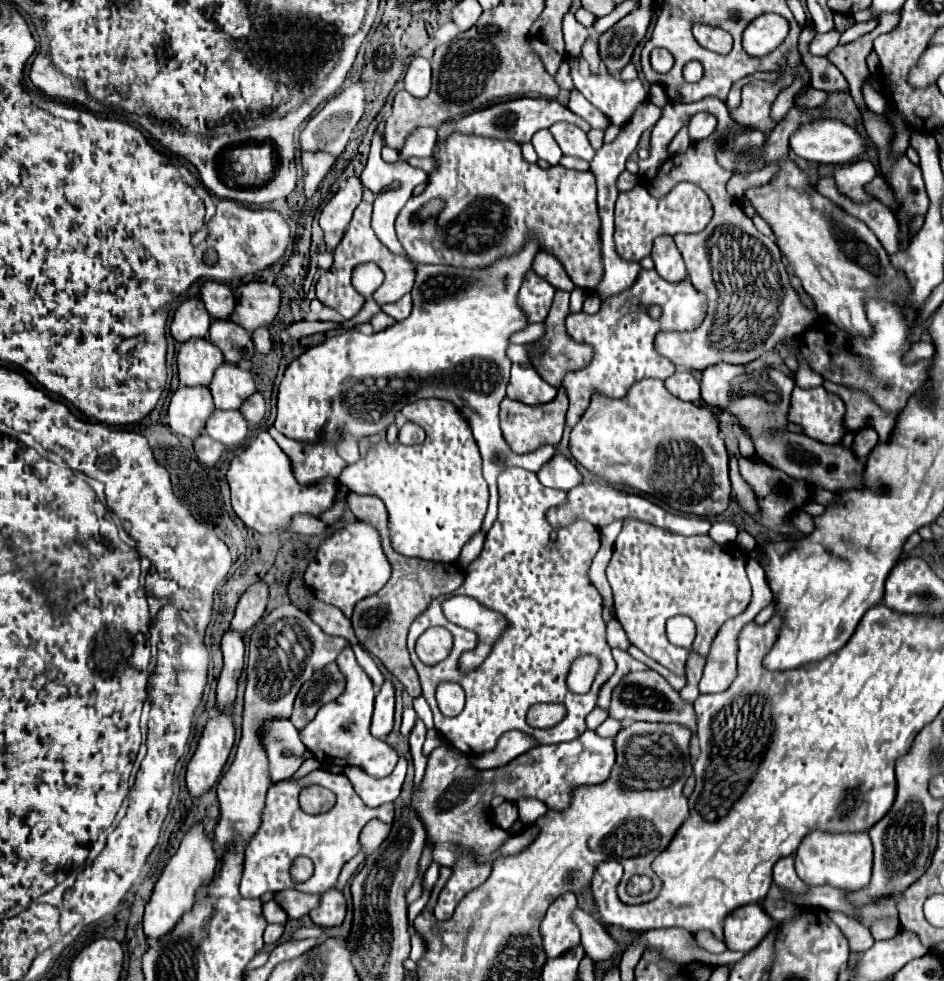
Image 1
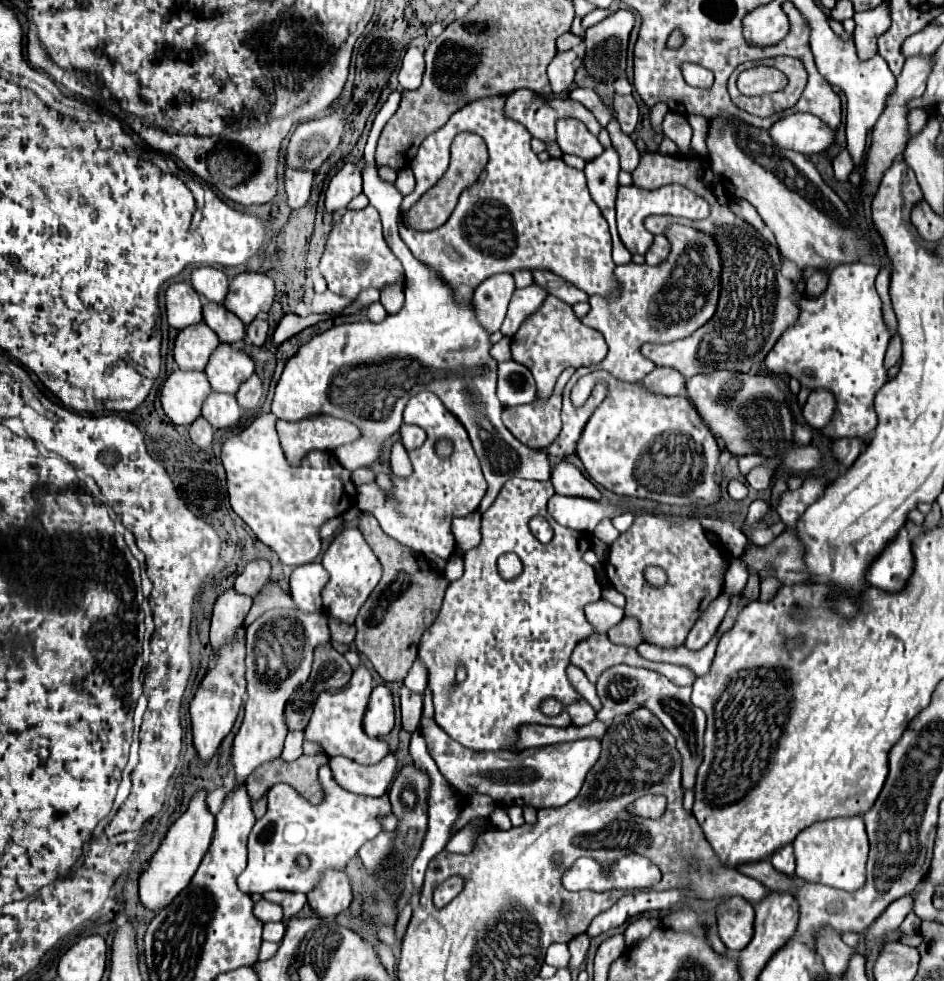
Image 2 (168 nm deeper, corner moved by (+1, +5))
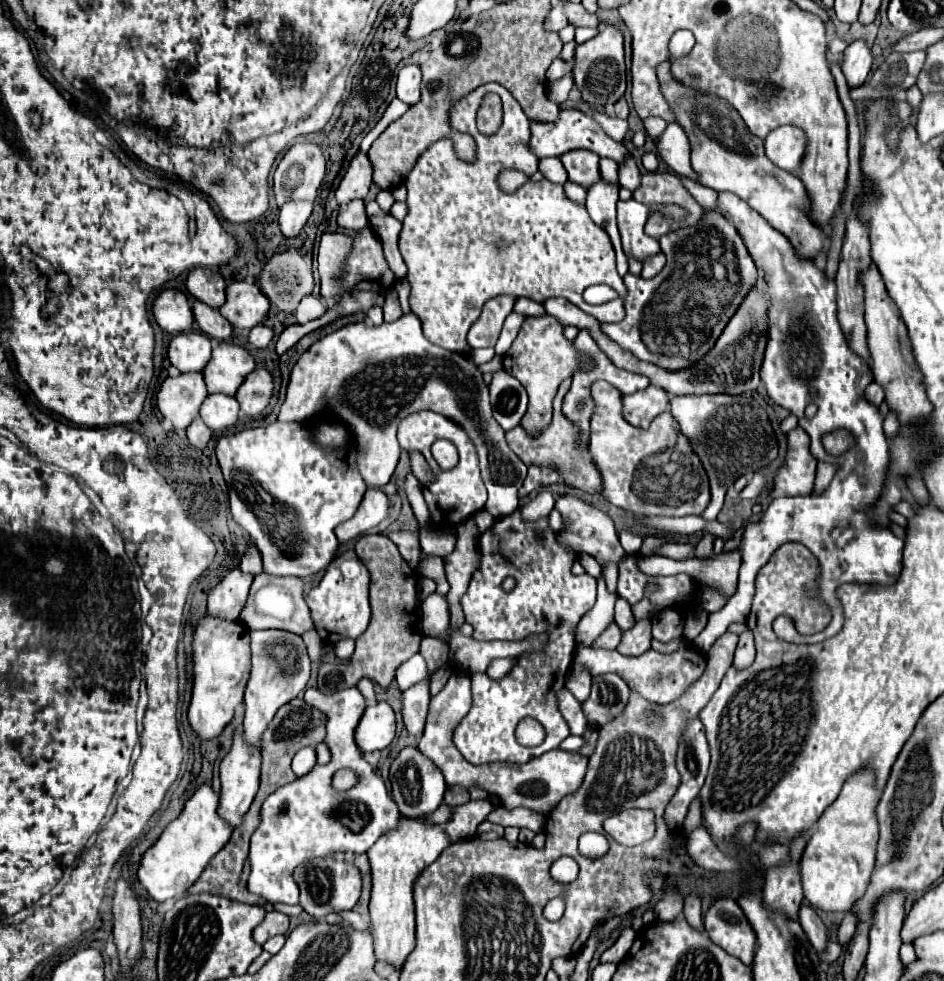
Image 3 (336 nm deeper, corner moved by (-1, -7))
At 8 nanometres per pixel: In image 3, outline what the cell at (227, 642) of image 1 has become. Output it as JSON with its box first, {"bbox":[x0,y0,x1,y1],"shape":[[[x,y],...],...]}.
{"bbox":[207,569,253,621],"shape":[[[231,569],[207,595],[209,613],[219,615],[223,619],[237,621],[243,603],[247,601],[249,587],[253,577],[239,569]]]}

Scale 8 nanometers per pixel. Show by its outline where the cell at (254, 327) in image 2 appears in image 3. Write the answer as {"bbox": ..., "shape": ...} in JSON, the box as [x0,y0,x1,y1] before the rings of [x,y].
{"bbox":[249,325,273,349],"shape":[[[255,325],[255,327],[251,329],[251,333],[249,333],[249,343],[251,343],[253,347],[259,347],[259,349],[267,347],[271,339],[273,339],[273,331],[271,331],[267,325]]]}

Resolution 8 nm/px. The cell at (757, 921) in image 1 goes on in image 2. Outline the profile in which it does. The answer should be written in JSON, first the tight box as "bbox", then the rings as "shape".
{"bbox":[717,897,755,951],"shape":[[[729,897],[717,905],[717,929],[731,951],[741,951],[753,937],[755,909],[741,897]]]}

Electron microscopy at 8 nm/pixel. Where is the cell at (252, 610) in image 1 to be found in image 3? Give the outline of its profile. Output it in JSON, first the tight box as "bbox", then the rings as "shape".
{"bbox":[239,543,263,575],"shape":[[[249,543],[249,547],[245,549],[245,555],[241,557],[239,569],[243,573],[251,573],[251,575],[259,575],[263,571],[261,569],[261,555],[259,555],[259,551],[257,551],[257,547],[253,543]]]}

